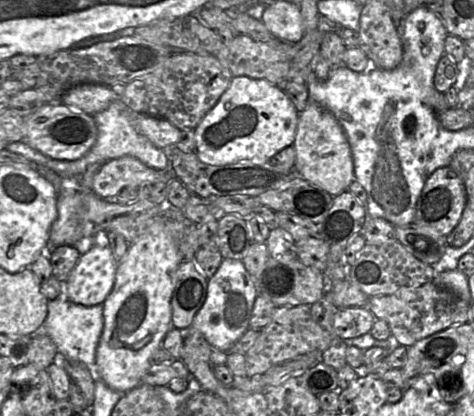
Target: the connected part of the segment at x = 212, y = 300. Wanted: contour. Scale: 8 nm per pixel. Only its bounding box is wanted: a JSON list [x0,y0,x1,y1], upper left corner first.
[190,259,257,352]

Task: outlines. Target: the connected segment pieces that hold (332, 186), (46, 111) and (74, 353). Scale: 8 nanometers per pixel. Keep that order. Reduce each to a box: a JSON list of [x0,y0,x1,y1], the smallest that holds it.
[[292,97,356,196],[23,103,97,160],[42,284,103,370]]

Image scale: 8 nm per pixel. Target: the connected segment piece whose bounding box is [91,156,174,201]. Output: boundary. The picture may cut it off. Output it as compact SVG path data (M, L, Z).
M123 156L109 160L102 164L99 171L94 175L91 183L92 192L107 201L115 201L115 196L125 187L140 187L145 184L158 182L168 183L174 177L170 169L156 170L132 156Z

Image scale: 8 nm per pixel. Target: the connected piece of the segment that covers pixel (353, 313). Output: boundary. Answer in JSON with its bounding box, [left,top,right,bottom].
[332,307,376,340]

